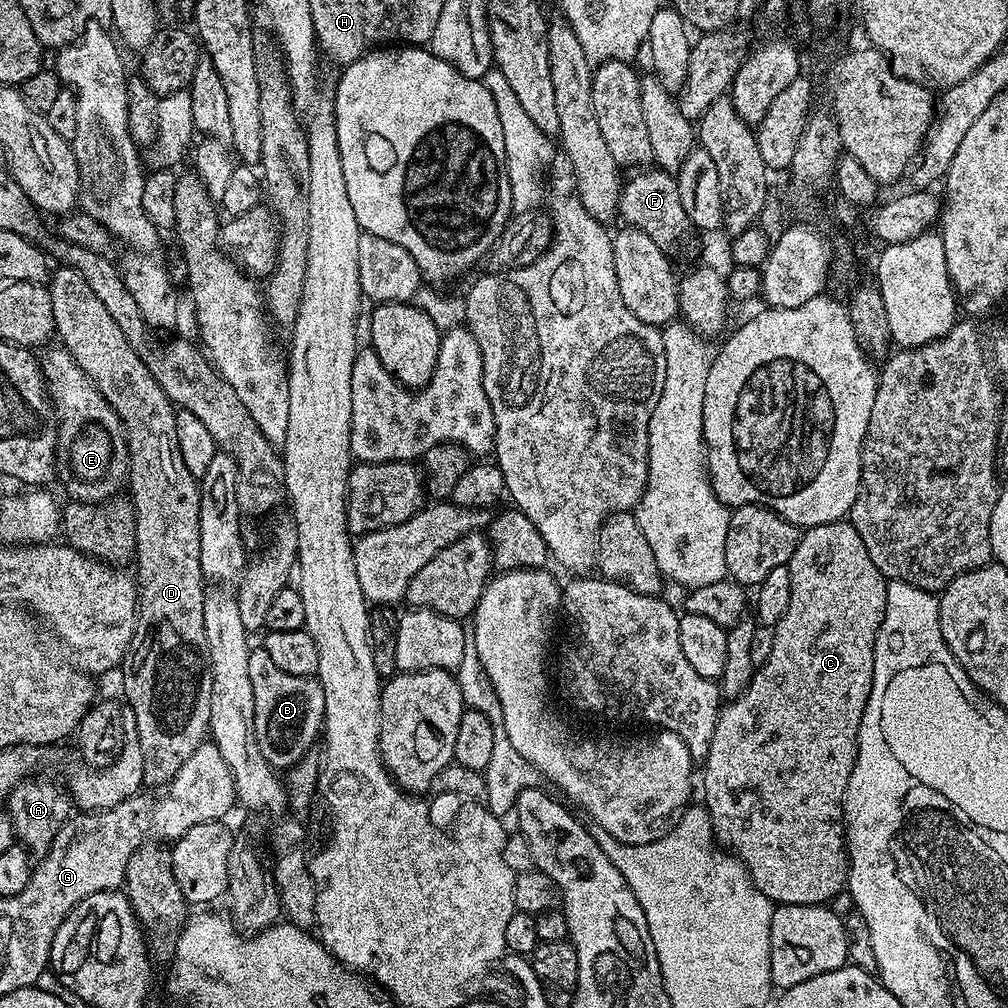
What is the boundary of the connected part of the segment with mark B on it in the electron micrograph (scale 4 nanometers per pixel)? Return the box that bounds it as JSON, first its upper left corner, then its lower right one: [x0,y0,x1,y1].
[249,646,324,770]

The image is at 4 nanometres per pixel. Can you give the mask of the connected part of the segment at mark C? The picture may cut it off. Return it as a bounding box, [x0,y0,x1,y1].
[702,520,886,905]

